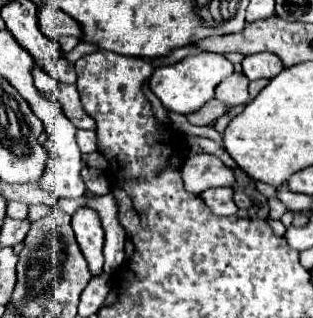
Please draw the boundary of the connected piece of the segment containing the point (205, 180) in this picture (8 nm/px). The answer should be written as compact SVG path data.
M195 154L187 158L181 166L181 178L185 190L191 194L199 194L217 186L231 186L235 180L233 172L211 154Z

